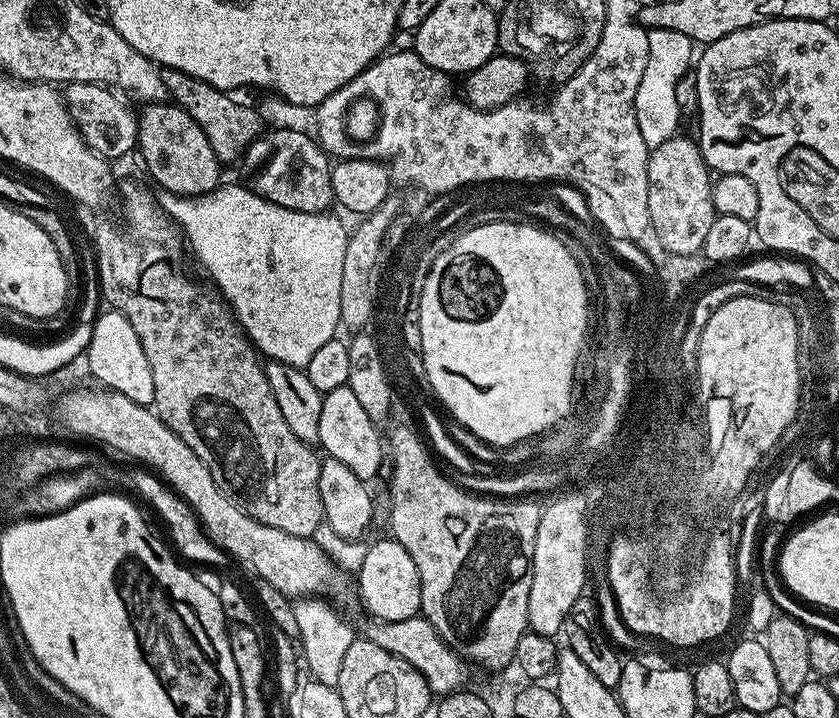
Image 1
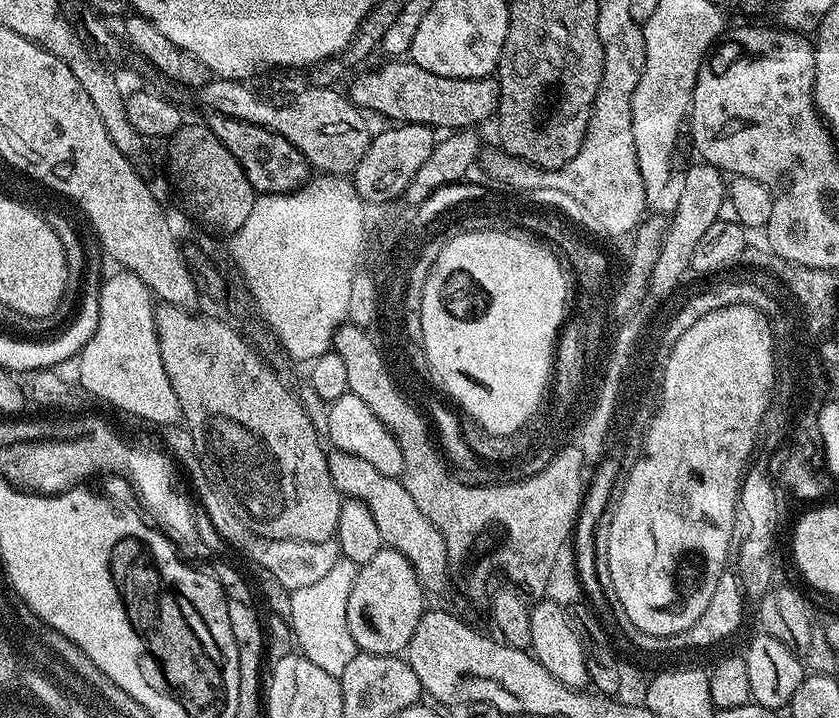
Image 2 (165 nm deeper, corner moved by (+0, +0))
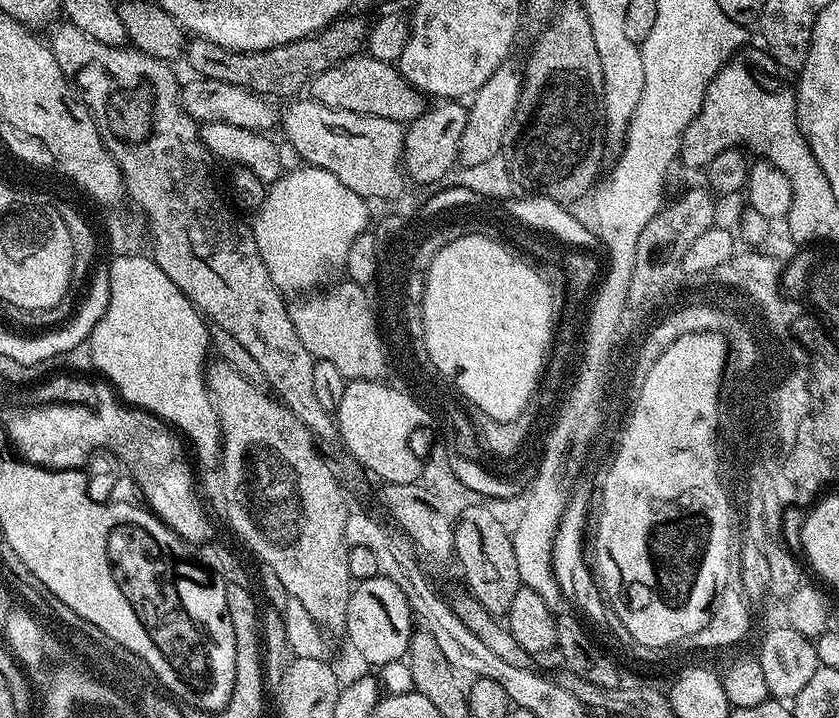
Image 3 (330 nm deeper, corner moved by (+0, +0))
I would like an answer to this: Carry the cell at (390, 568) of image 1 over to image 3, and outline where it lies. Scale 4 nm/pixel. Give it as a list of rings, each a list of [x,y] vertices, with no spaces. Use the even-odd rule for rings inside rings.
[[[382,575],[359,581],[353,587],[346,614],[346,637],[352,648],[368,664],[392,664],[408,655],[414,619],[410,602],[401,587]]]

